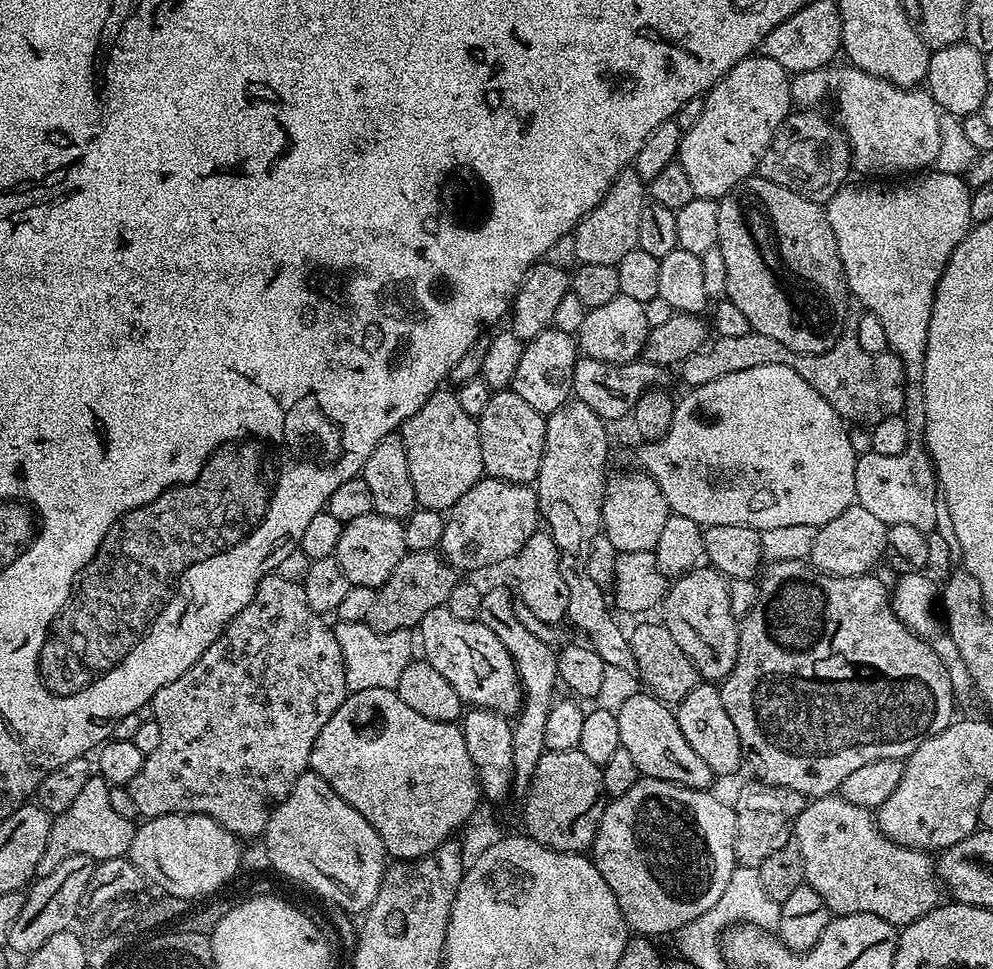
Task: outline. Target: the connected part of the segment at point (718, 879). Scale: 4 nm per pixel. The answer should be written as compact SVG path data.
M642 778L626 794L607 801L590 859L602 878L606 878L606 886L614 890L624 923L633 933L644 938L657 938L667 932L675 934L686 922L694 922L694 918L706 914L722 898L722 890L726 890L726 882L730 882L730 874L738 866L734 854L736 809L712 794L708 790Z

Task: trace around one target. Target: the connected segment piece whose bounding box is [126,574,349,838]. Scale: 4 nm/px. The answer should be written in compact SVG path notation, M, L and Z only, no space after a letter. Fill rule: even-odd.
M279 574L266 575L262 578L254 598L229 622L224 633L212 643L210 650L206 650L206 654L202 654L202 658L198 658L198 662L194 662L194 666L190 666L186 674L174 678L174 682L162 686L158 694L154 694L153 718L158 722L158 726L162 726L162 739L155 748L154 754L144 758L142 770L138 770L138 778L134 778L126 788L141 817L151 818L169 816L175 812L193 812L199 816L214 818L238 838L263 837L264 827L270 822L274 809L287 798L294 782L298 782L301 774L309 771L310 750L314 750L314 742L318 734L322 734L322 726L330 722L334 710L338 710L338 706L342 706L342 702L348 697L342 650L338 646L333 625L331 623L328 625L324 620L327 619L321 613L310 610L306 602L306 590L301 581L291 580Z

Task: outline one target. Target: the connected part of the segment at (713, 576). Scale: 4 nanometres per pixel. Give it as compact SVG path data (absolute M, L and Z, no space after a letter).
M701 566L692 569L685 576L675 577L671 581L667 594L664 596L662 623L666 626L666 630L670 630L671 636L674 637L674 642L678 642L678 646L682 646L682 651L686 653L686 658L690 658L690 662L694 662L696 675L704 682L723 682L730 674L730 670L734 670L734 662L738 658L740 626L738 617L732 613L728 585L729 581L715 568Z

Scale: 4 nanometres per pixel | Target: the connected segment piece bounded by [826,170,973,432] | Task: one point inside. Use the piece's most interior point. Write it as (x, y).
(895, 240)

